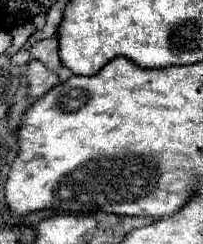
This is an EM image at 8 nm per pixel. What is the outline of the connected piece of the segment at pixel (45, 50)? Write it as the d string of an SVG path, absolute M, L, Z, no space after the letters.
M58 34L38 42L32 48L32 58L44 62L46 66L50 66L50 70L58 70L62 66L62 60L58 58Z

